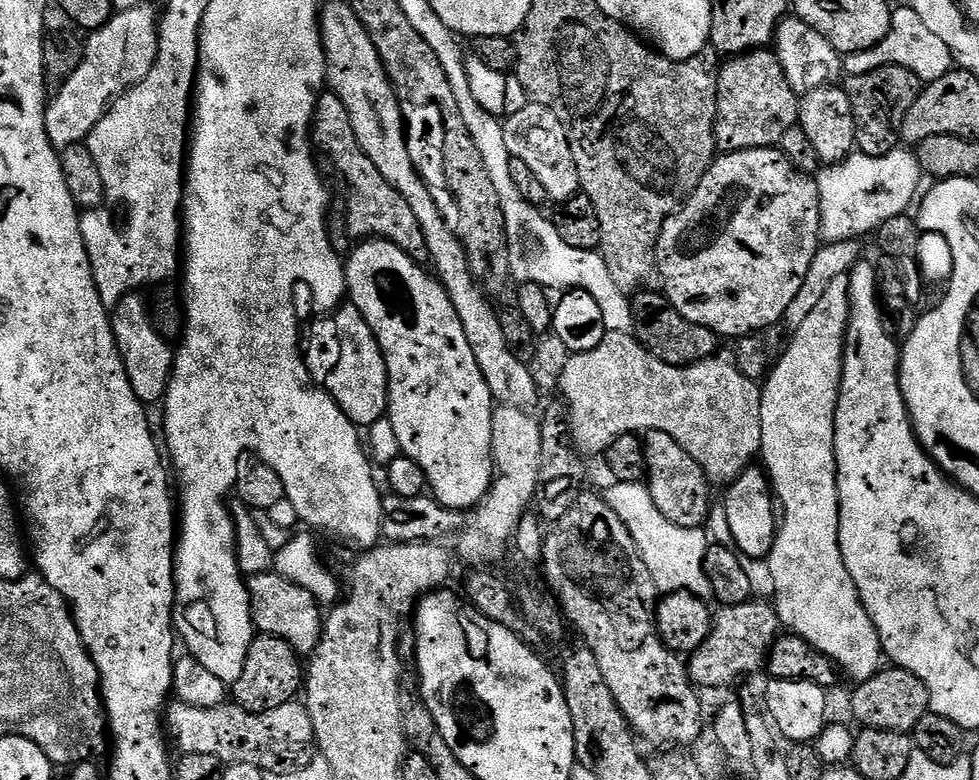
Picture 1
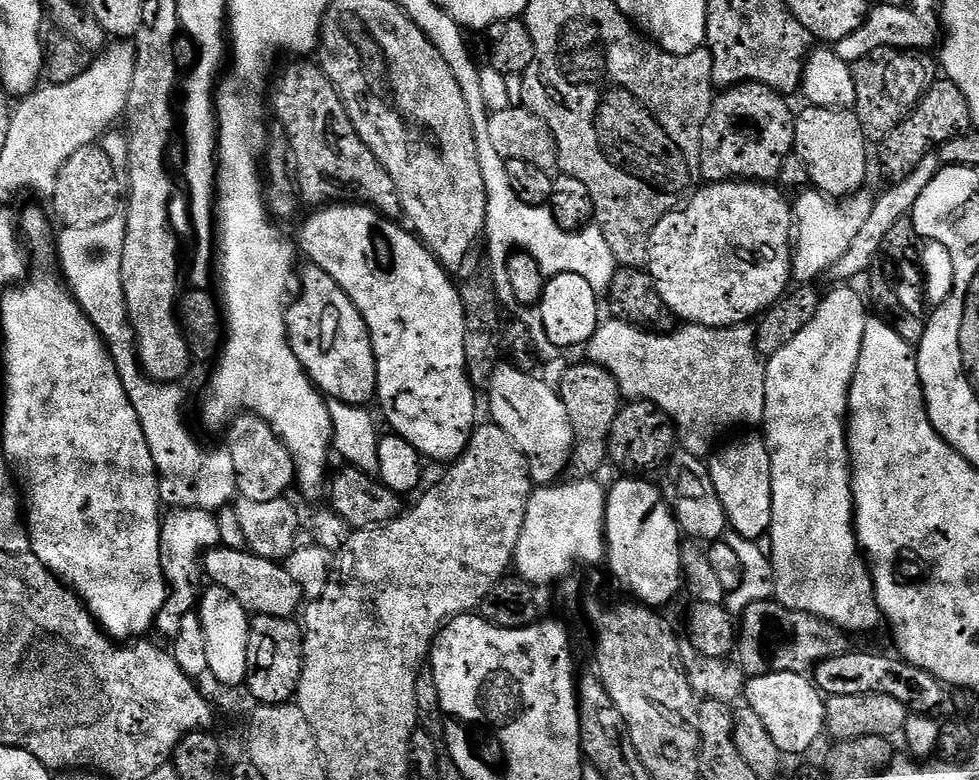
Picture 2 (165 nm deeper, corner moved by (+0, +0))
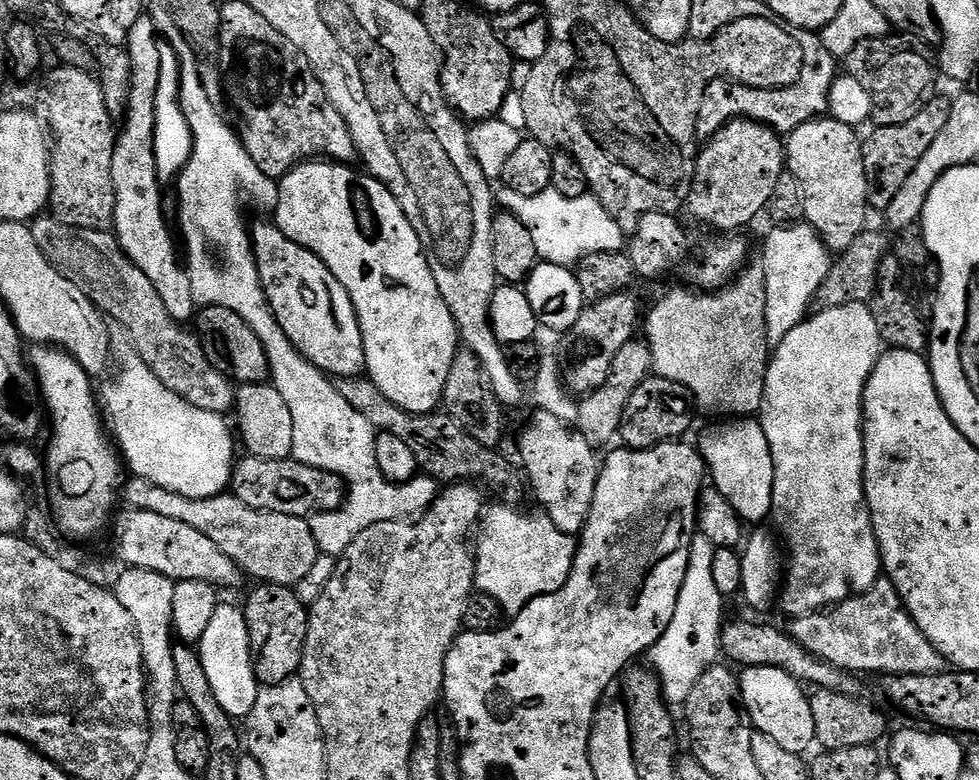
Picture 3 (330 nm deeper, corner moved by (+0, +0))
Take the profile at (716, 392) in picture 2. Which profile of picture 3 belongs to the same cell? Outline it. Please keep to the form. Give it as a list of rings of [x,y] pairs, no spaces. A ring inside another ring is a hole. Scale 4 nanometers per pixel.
[[[749,263],[731,284],[707,294],[684,288],[666,293],[649,314],[647,311],[643,321],[642,336],[652,355],[652,372],[682,385],[699,411],[701,408],[704,412],[713,412],[716,418],[755,417],[764,404],[764,387],[770,359],[763,263]]]

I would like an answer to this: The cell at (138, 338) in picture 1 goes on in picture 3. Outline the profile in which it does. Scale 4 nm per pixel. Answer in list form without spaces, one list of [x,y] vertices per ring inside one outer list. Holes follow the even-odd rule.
[[[142,14],[128,35],[128,57],[132,63],[132,85],[128,88],[128,107],[124,110],[122,123],[116,134],[112,177],[114,178],[114,235],[120,249],[146,274],[150,286],[158,290],[162,306],[181,322],[195,317],[198,306],[194,302],[194,290],[190,290],[190,278],[185,265],[176,257],[176,244],[168,229],[170,220],[164,216],[165,197],[160,197],[162,185],[156,177],[155,168],[155,98],[158,91],[161,59],[157,45],[161,37],[151,15]]]

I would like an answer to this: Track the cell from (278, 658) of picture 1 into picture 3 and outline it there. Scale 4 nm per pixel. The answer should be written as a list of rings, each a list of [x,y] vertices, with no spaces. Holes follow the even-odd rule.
[[[260,582],[255,587],[256,589],[249,594],[248,601],[242,604],[250,634],[252,669],[257,684],[261,686],[281,684],[293,679],[300,671],[308,633],[308,608],[287,584]]]

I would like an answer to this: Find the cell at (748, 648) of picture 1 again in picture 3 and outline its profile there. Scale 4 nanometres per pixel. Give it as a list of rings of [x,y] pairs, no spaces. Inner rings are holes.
[[[881,578],[851,600],[843,600],[827,610],[811,612],[791,621],[790,635],[810,654],[822,658],[843,672],[880,672],[884,676],[902,674],[938,674],[945,671],[946,661],[918,630],[914,618],[906,610],[898,590]]]

